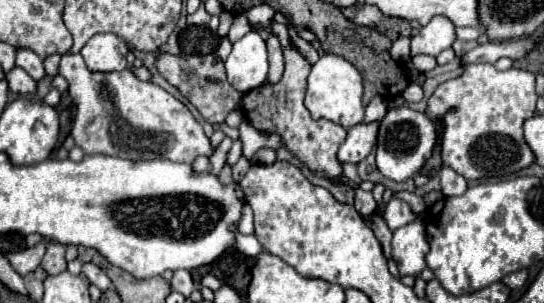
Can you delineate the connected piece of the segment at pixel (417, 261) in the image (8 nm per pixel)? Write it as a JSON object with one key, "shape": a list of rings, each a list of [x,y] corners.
{"shape":[[[415,220],[411,224],[401,226],[393,232],[393,260],[399,268],[401,276],[419,276],[425,264],[425,254],[429,252],[425,224]]]}

